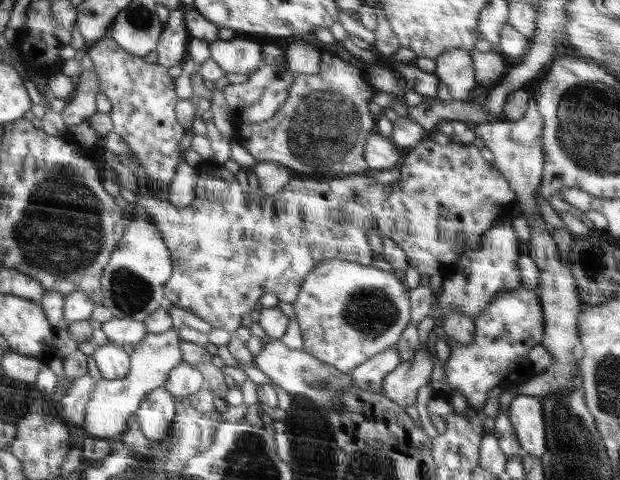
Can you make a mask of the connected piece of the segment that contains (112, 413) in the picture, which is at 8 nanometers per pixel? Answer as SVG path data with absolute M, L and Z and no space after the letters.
M175 327L163 333L147 333L139 343L134 345L134 351L130 355L130 370L125 377L114 381L103 378L98 380L91 399L85 407L85 418L81 427L88 441L92 438L115 440L129 429L128 422L131 421L131 415L140 409L145 396L157 387L163 386L171 369L180 364L181 342L178 328Z

